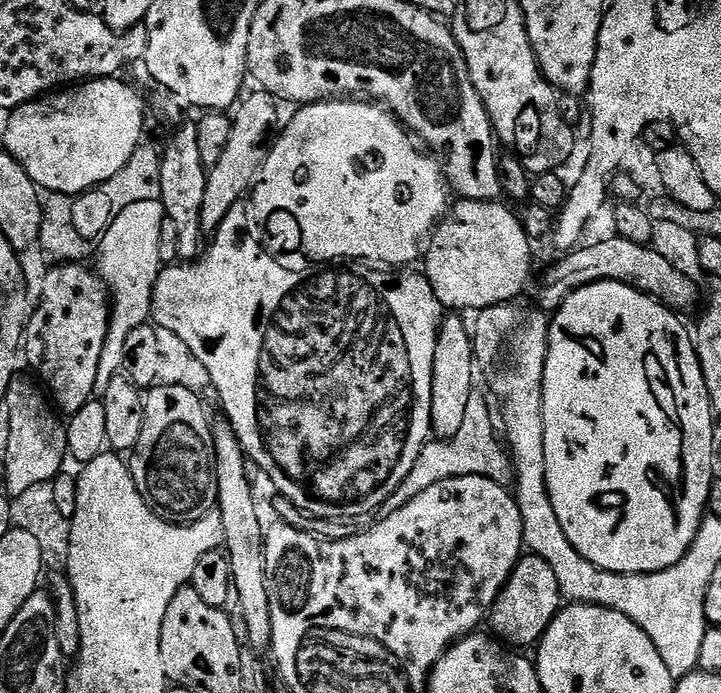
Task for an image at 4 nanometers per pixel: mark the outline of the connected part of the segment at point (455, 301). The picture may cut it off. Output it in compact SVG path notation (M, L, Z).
M460 200L451 205L450 211L436 225L431 233L430 239L426 244L426 251L422 256L422 275L428 279L430 286L434 290L434 294L438 298L441 309L444 310L460 310L456 308L472 308L471 310L479 310L482 308L493 308L499 304L513 303L528 288L528 259L532 256L533 241L529 239L527 233L524 232L523 226L519 222L514 222L513 209L506 208L502 202L493 202L491 200Z

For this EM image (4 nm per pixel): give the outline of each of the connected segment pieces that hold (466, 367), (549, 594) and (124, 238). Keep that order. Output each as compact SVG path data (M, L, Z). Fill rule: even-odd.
M445 315L440 325L440 333L436 336L430 414L432 415L432 431L435 439L438 440L450 440L461 429L470 397L471 364L474 361L472 332L469 325L467 328L456 316L459 315Z
M531 554L521 555L520 561L516 563L516 569L510 574L500 596L492 606L490 624L492 620L493 630L491 631L505 645L513 649L528 650L524 649L528 647L531 649L539 645L545 630L561 607L562 597L558 578L554 578L554 570L550 570L550 562Z
M160 199L138 202L134 206L126 206L126 210L118 214L118 218L109 220L104 235L100 238L100 246L94 257L94 268L108 290L110 315L106 346L102 346L102 362L98 362L98 376L95 378L95 397L102 398L106 386L110 386L114 377L121 375L122 349L126 334L131 334L138 330L138 326L149 323L152 294L162 267L159 260L159 234L164 218L164 203Z

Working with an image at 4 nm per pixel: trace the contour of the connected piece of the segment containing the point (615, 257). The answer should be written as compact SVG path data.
M617 234L610 236L609 240L600 240L597 244L585 243L570 252L563 253L559 257L560 261L541 278L540 285L536 288L536 300L541 304L537 305L545 313L555 313L571 292L599 280L617 280L623 284L631 284L640 292L645 292L647 296L653 296L655 300L665 304L677 314L685 314L684 312L690 311L696 303L697 305L701 303L699 288L701 285L685 274L680 274L651 246L626 241Z

